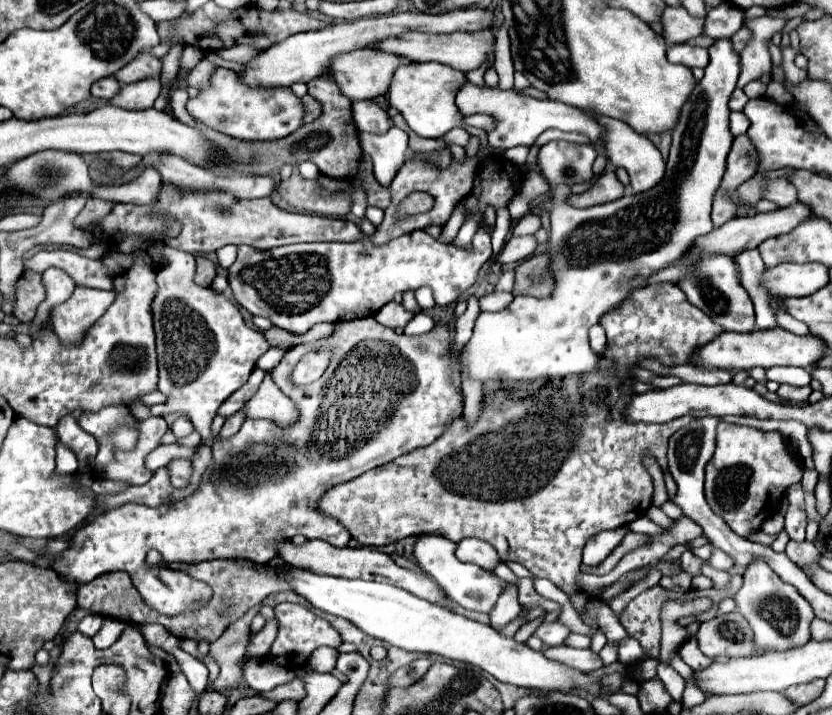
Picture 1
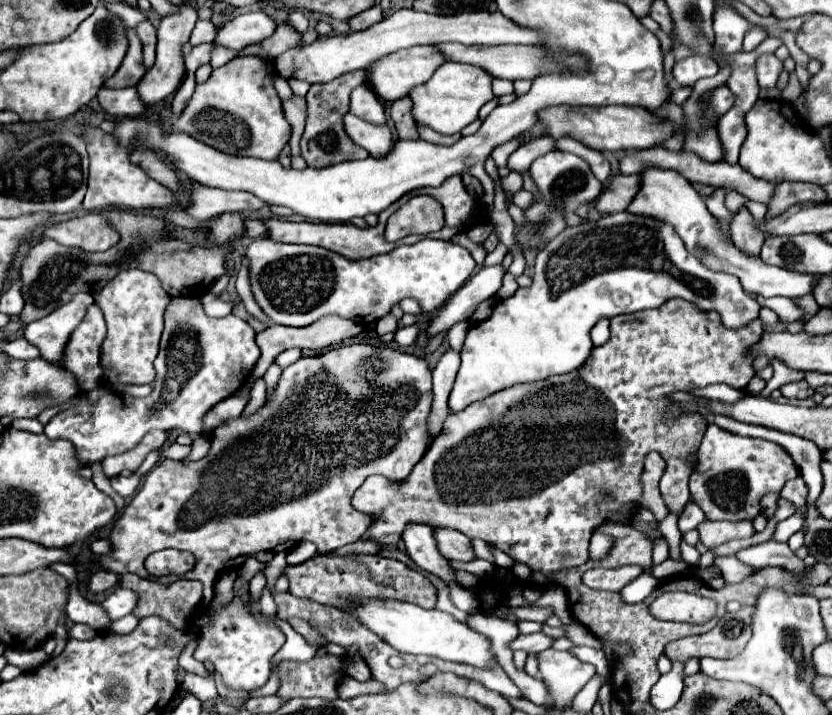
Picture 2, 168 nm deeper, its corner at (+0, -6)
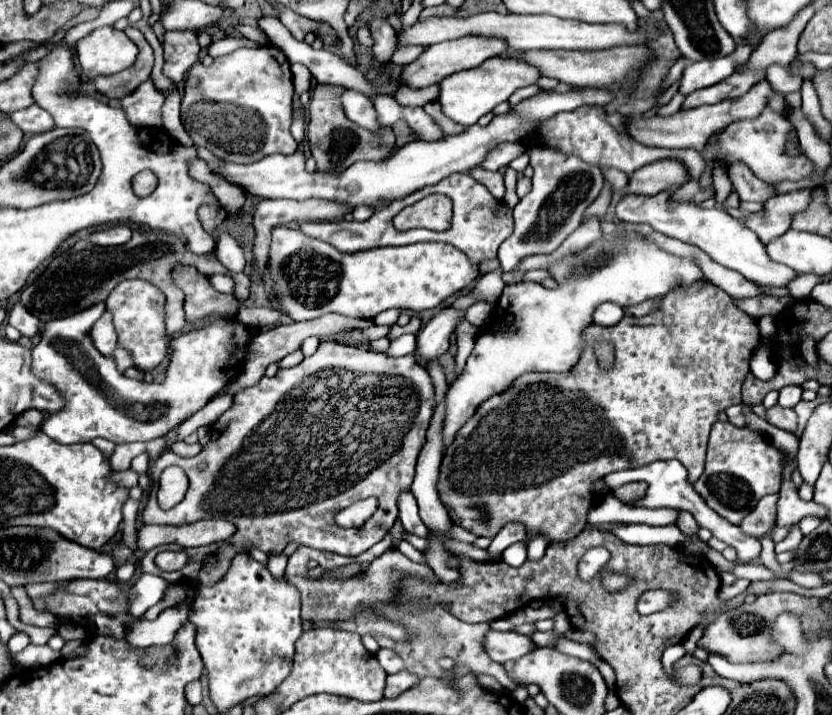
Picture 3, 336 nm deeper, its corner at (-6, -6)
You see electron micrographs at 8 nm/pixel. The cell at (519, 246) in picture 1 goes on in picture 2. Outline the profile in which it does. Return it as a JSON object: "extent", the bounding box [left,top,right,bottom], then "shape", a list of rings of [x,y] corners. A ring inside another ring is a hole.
{"extent":[426,265,506,335],"shape":[[[502,265],[482,267],[474,277],[468,279],[464,287],[460,287],[460,291],[456,291],[456,295],[450,297],[444,307],[440,307],[436,317],[430,321],[426,333],[436,335],[440,331],[448,331],[454,323],[462,319],[470,319],[482,301],[492,299],[498,293],[504,273],[506,271]]]}

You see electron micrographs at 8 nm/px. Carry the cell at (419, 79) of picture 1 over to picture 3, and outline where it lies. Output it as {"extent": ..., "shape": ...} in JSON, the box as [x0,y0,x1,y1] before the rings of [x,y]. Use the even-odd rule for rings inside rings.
{"extent":[440,57,540,127],"shape":[[[494,57],[490,61],[484,61],[478,67],[454,73],[446,79],[440,81],[440,103],[442,103],[442,111],[456,123],[470,127],[474,125],[482,115],[490,113],[498,103],[504,103],[510,99],[510,95],[526,85],[532,85],[540,79],[540,71],[530,65],[524,59],[518,57]]]}

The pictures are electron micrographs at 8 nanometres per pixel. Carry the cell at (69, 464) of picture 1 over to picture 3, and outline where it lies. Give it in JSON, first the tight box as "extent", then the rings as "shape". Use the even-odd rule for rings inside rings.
{"extent":[111,469,139,488],"shape":[[[128,469],[126,471],[113,472],[111,479],[122,487],[131,488],[138,484],[139,474],[132,469]]]}

